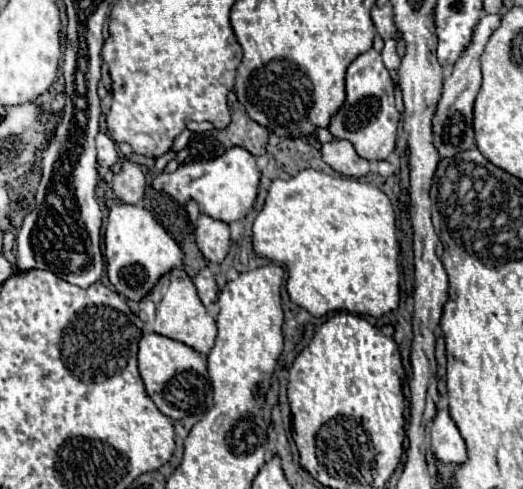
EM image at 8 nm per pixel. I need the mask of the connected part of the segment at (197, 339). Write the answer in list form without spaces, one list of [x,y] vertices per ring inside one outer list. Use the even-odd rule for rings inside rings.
[[[165,274],[157,282],[157,286],[139,302],[139,310],[141,310],[139,318],[147,324],[147,328],[151,332],[157,332],[171,340],[187,344],[195,352],[207,356],[207,352],[213,348],[213,342],[217,336],[215,320],[207,314],[195,288],[167,288],[167,284],[171,284],[171,276]]]

